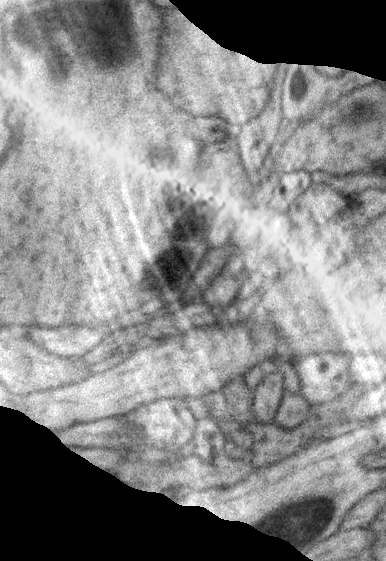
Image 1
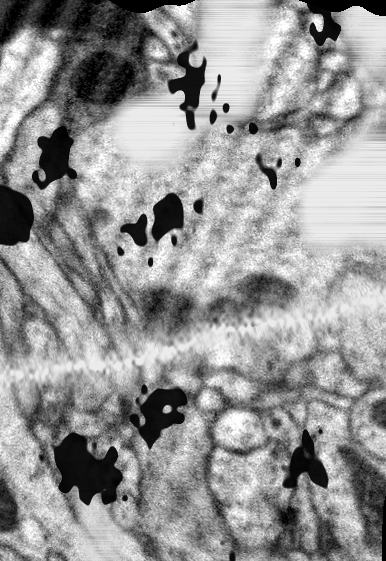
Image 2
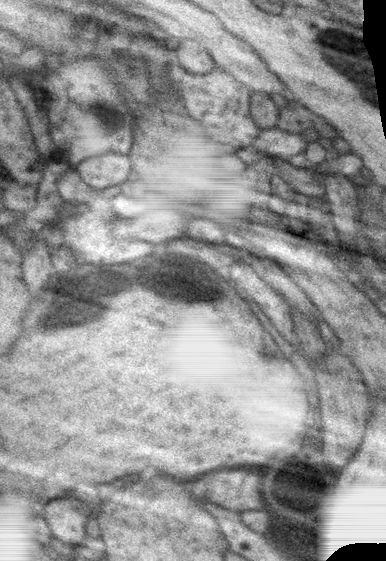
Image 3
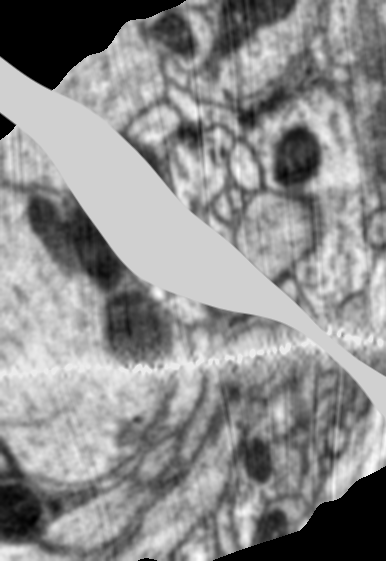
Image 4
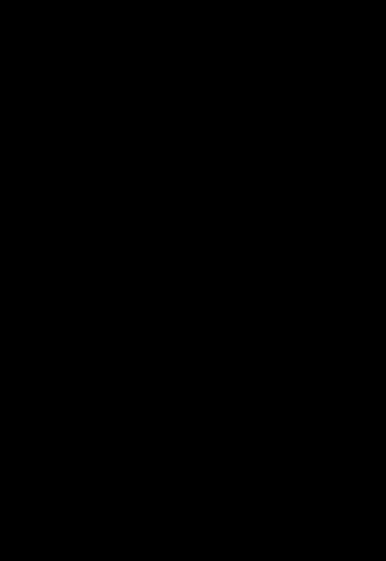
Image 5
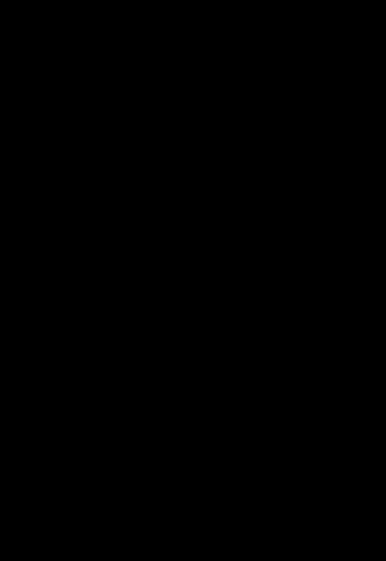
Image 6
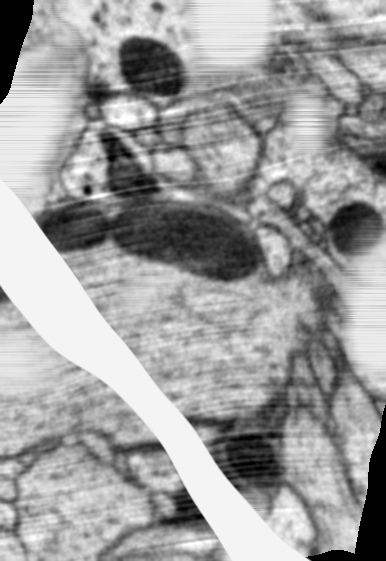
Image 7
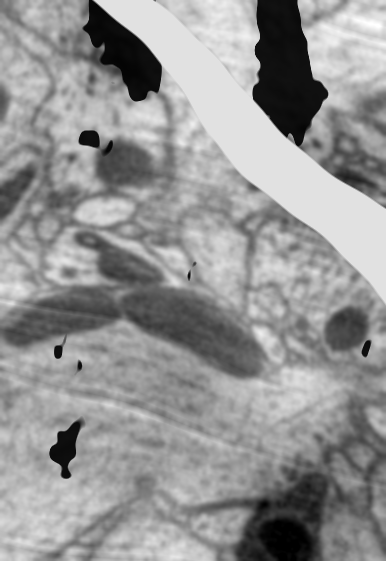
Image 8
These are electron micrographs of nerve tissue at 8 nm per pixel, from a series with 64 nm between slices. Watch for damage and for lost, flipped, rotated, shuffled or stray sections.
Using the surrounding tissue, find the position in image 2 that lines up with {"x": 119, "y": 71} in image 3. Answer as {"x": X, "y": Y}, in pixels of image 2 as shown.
{"x": 204, "y": 528}

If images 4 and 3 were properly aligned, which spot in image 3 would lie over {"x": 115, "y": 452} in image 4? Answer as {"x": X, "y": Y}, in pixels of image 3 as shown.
{"x": 289, "y": 380}

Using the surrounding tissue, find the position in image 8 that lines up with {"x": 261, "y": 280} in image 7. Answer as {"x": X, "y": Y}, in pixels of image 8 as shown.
{"x": 266, "y": 376}

